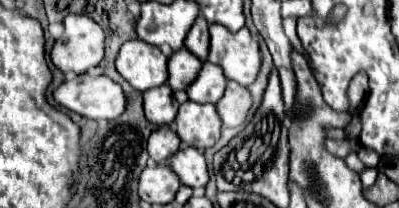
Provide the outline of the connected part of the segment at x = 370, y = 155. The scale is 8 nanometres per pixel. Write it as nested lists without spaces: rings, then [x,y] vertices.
[[[361,148],[359,158],[361,158],[361,162],[363,162],[365,166],[369,166],[369,168],[375,168],[375,166],[379,164],[379,154],[377,154],[375,150],[371,150],[371,148]]]

